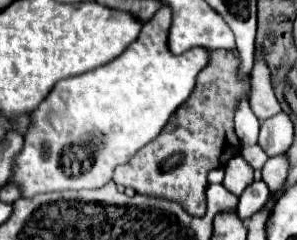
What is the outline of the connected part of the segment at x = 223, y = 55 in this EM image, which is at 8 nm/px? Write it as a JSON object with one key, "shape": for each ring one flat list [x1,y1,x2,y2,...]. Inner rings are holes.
{"shape":[[208,49,208,65,198,73,196,87,186,103,174,111,170,121,166,123,166,129,150,141,146,147,142,147,128,163,114,169,112,181,124,187,132,187,136,193,148,195,148,197,160,197,168,201,176,201,194,217,200,217,206,211,206,177,210,169,224,167,230,161,230,147,234,139,234,155,240,151,238,137,234,133,234,103,238,95,246,91,246,87,236,79,238,69,238,53,226,51,226,49],[180,155,182,161,164,171,162,163,172,157]]}

